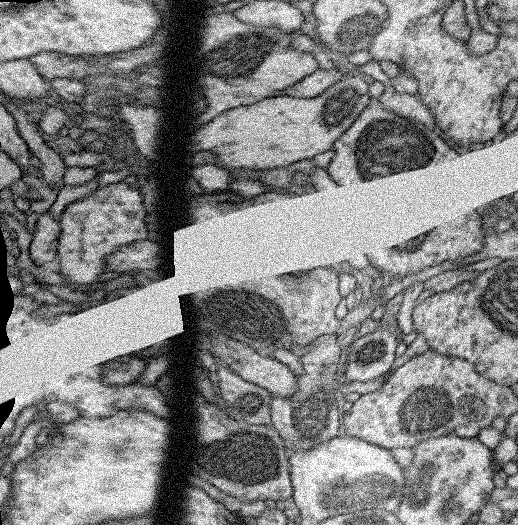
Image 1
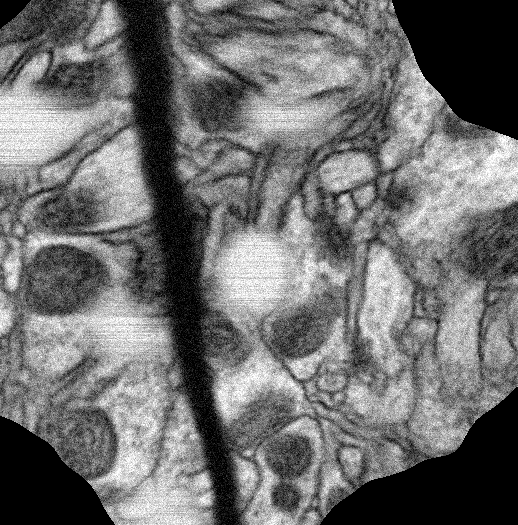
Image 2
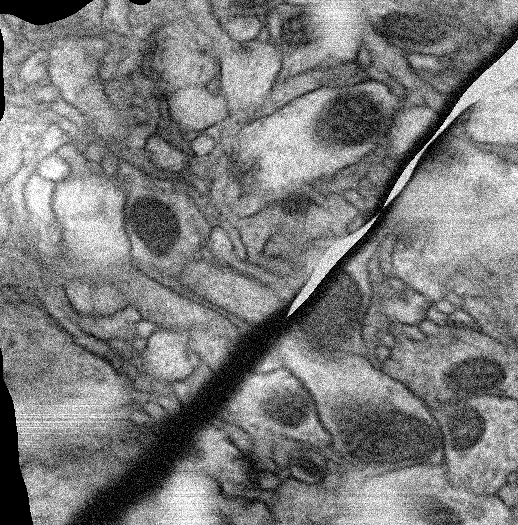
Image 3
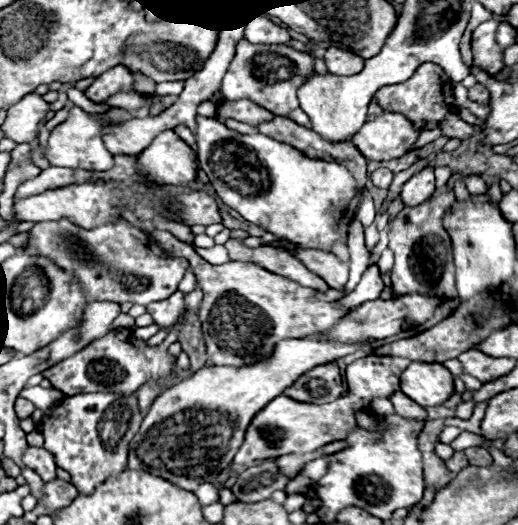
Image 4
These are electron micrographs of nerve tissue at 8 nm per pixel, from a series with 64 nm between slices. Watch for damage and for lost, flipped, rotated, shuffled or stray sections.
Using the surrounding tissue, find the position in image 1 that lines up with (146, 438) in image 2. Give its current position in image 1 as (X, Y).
(478, 353)

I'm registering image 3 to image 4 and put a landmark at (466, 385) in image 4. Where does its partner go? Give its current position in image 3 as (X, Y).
(136, 350)

